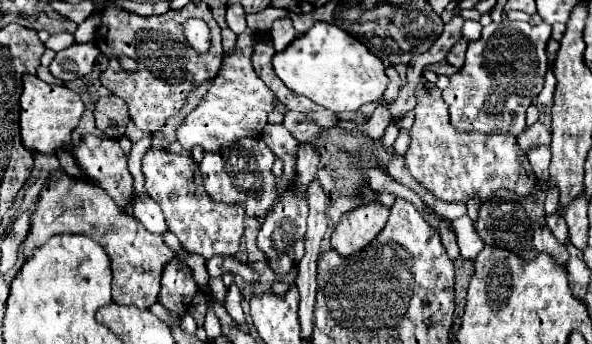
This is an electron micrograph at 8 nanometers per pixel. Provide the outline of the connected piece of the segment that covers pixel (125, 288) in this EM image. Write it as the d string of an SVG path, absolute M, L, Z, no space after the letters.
M55 170L55 172L51 172L47 184L43 186L43 190L39 194L37 210L31 216L31 234L29 234L29 238L25 240L25 246L23 246L23 258L29 258L33 248L37 248L39 244L45 244L53 234L59 234L59 232L85 234L105 248L105 252L111 258L111 270L113 270L113 302L135 304L137 308L151 308L157 302L161 270L163 270L165 262L175 258L175 254L169 250L169 246L165 246L163 238L159 234L153 234L153 232L145 230L131 214L123 212L115 204L115 200L95 182L83 180L83 178L73 178L73 176L69 176L61 170Z

